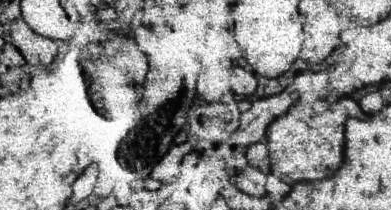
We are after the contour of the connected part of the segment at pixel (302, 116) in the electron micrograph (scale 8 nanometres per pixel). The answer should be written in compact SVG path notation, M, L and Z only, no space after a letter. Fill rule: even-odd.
M326 97L316 99L312 105L294 103L288 113L274 117L268 123L264 141L270 151L270 173L280 177L290 177L294 183L298 181L317 181L327 177L328 173L338 169L344 147L344 123L350 117L364 115L358 103L350 97L336 97L336 101L328 101ZM322 117L322 125L312 123L312 119Z

